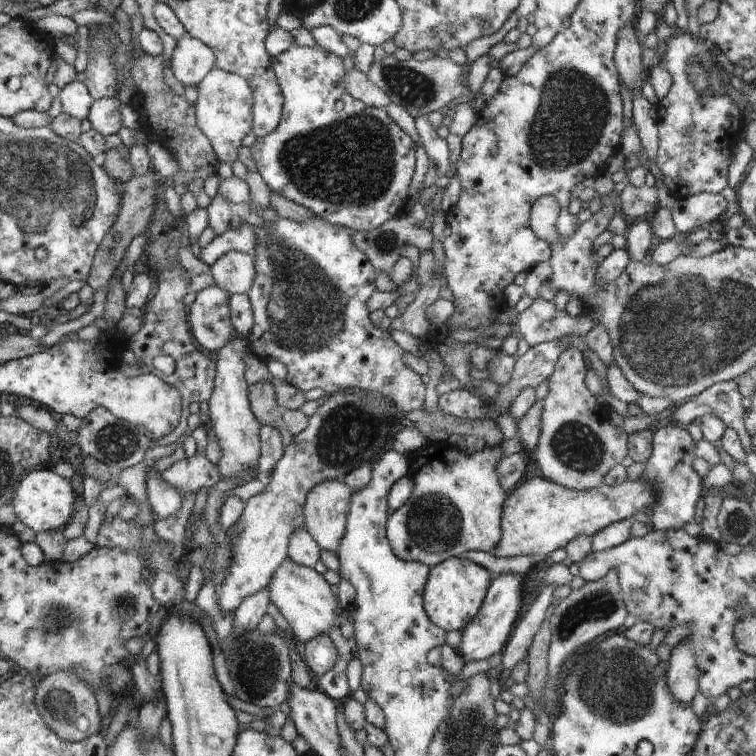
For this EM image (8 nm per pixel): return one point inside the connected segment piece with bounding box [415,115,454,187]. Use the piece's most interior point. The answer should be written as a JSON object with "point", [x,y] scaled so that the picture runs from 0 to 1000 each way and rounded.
{"point":[577,196]}

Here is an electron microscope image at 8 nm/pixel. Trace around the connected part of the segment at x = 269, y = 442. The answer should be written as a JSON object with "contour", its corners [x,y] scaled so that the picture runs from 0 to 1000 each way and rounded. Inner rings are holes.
{"contour":[[[349,562],[341,573],[345,582],[345,604],[341,612],[340,632],[347,639],[356,636],[356,627],[362,622],[369,606],[374,602],[374,585],[370,573],[358,563]]]}

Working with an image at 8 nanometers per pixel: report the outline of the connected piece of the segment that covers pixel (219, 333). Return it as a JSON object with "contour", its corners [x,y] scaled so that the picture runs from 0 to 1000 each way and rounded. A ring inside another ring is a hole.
{"contour":[[[283,376],[265,385],[257,399],[247,406],[247,425],[258,452],[267,464],[283,471],[302,452],[315,448],[317,442],[307,431],[302,398],[306,390]]]}

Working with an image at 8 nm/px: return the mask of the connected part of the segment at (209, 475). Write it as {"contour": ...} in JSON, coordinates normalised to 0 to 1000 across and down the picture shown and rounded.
{"contour":[[[265,562],[251,574],[259,586],[258,601],[234,610],[212,627],[218,638],[233,646],[241,659],[246,653],[259,653],[267,644],[280,646],[292,634],[287,616],[272,604],[272,569]]]}

